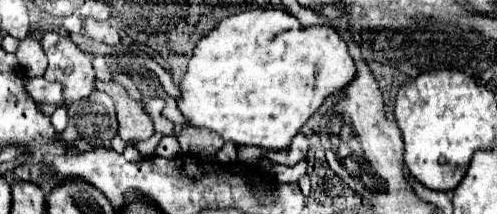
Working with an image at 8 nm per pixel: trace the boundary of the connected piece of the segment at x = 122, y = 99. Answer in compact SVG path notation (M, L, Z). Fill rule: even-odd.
M95 81L95 89L105 91L111 95L113 103L115 103L115 113L117 113L117 135L127 141L127 143L135 143L135 141L145 141L153 135L153 121L151 117L145 113L143 105L139 101L131 101L127 91L119 85L119 83L101 83Z

